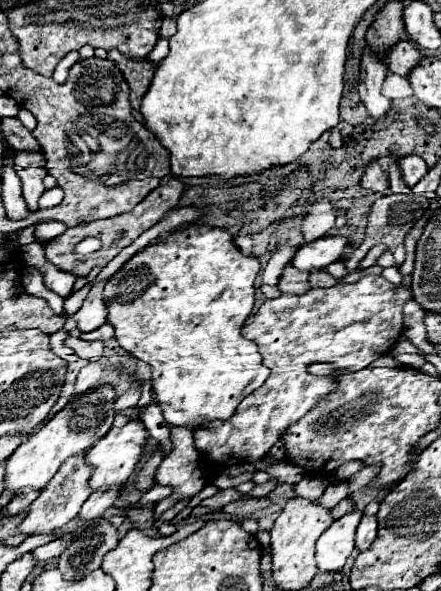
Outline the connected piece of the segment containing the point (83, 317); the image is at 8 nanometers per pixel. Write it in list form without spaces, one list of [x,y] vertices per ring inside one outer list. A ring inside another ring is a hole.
[[[97,281],[91,287],[87,299],[83,301],[83,307],[73,315],[73,317],[77,317],[77,327],[81,331],[93,331],[107,321],[107,305],[103,299],[105,283],[107,281]]]

